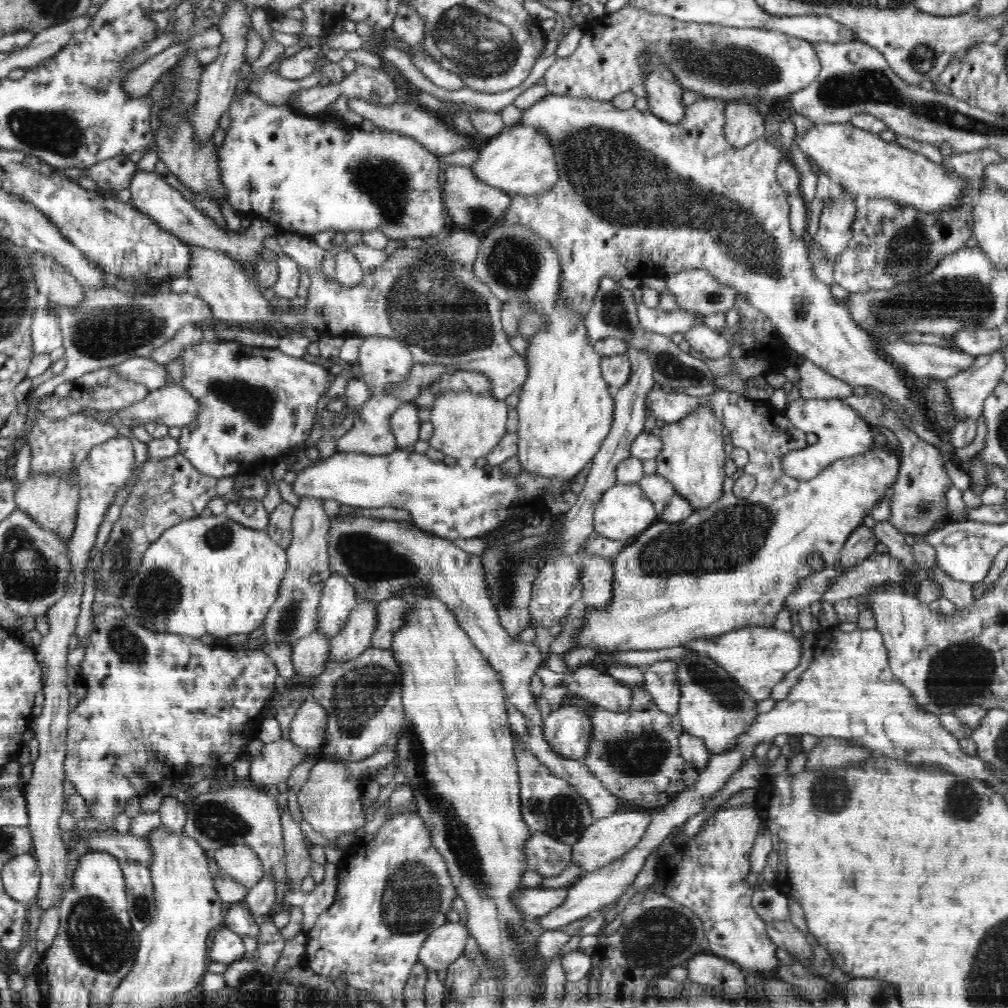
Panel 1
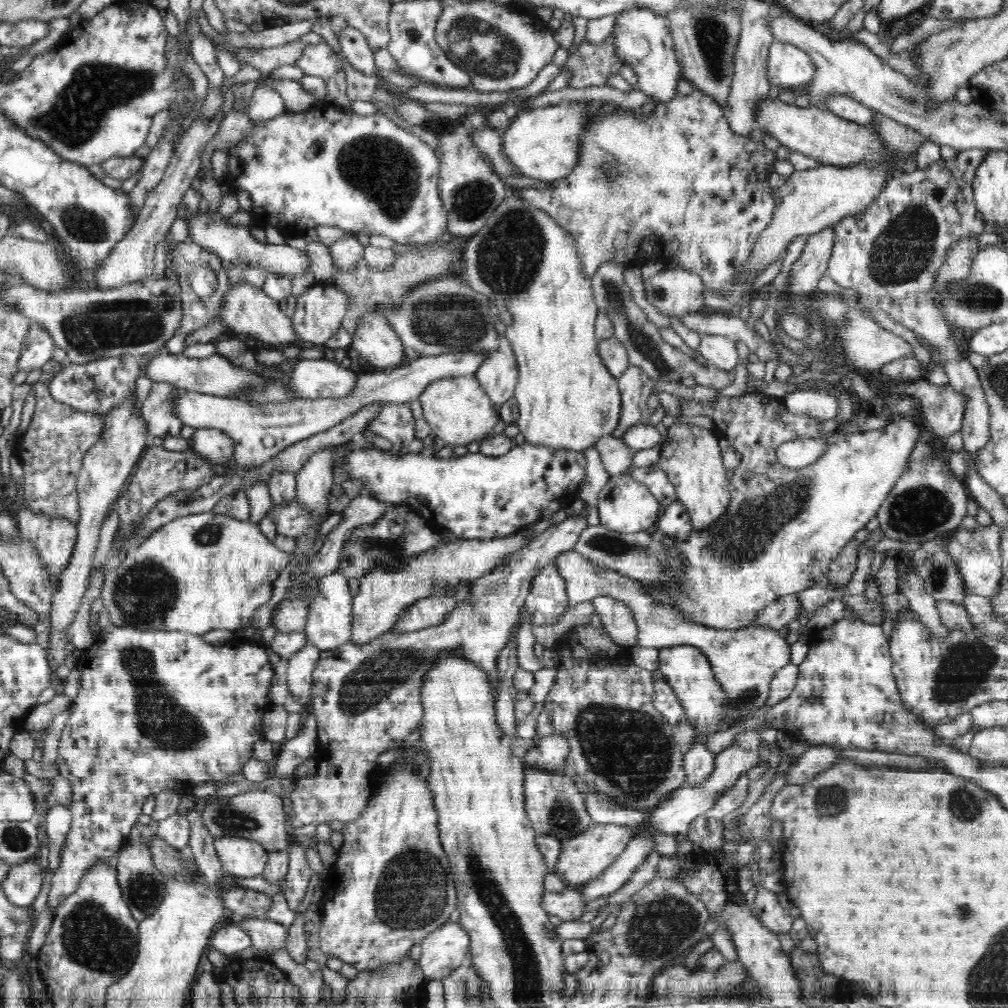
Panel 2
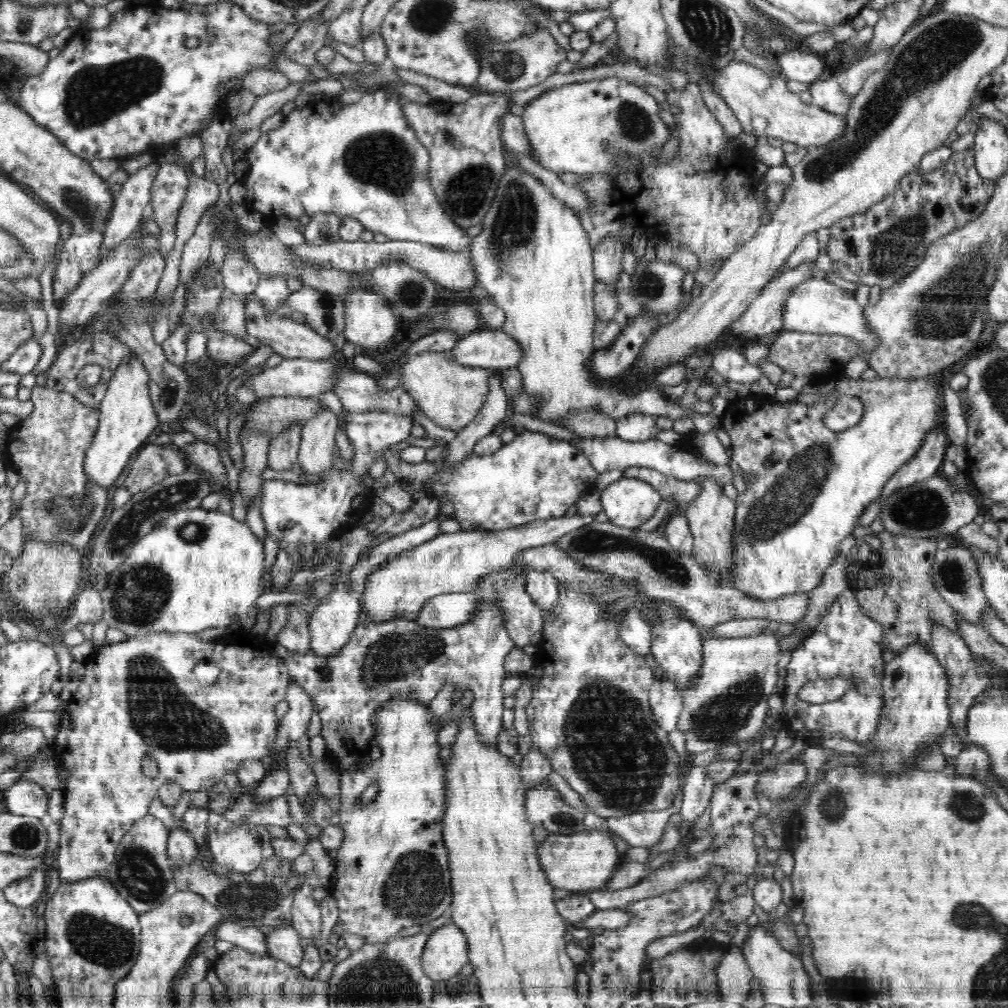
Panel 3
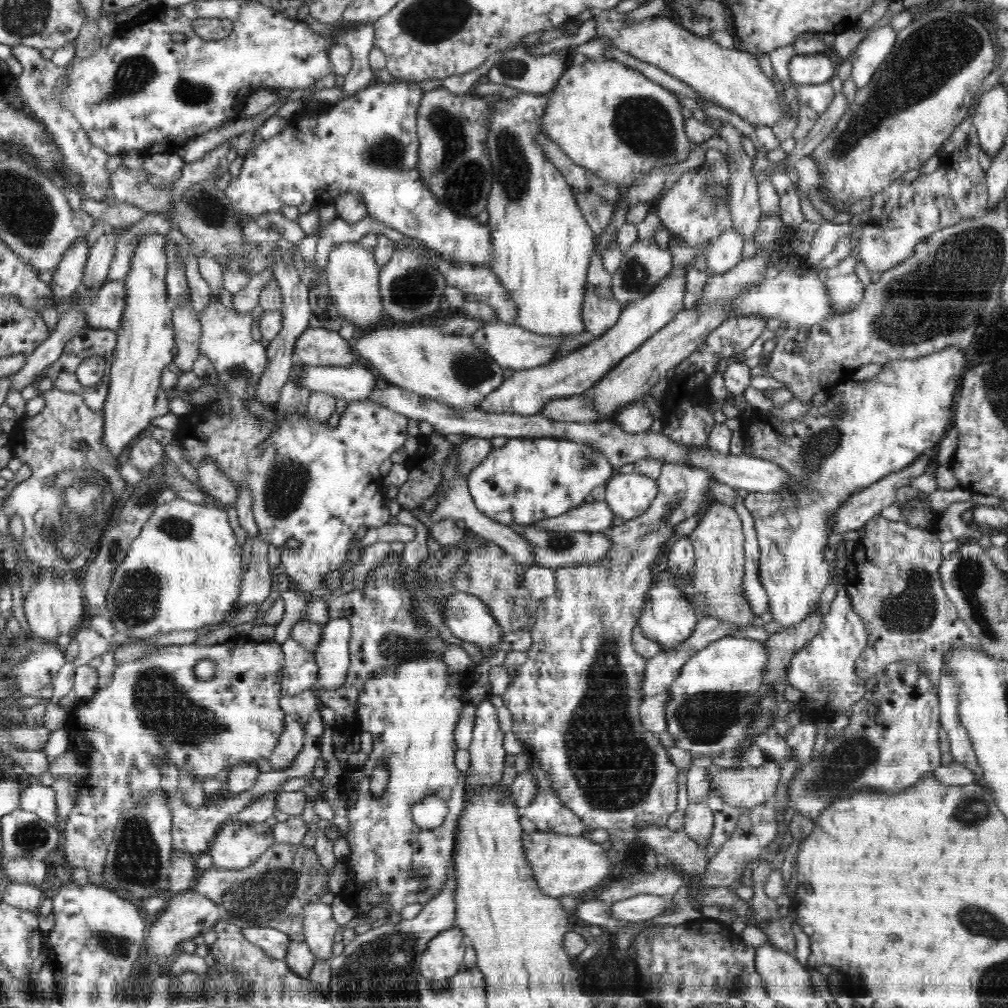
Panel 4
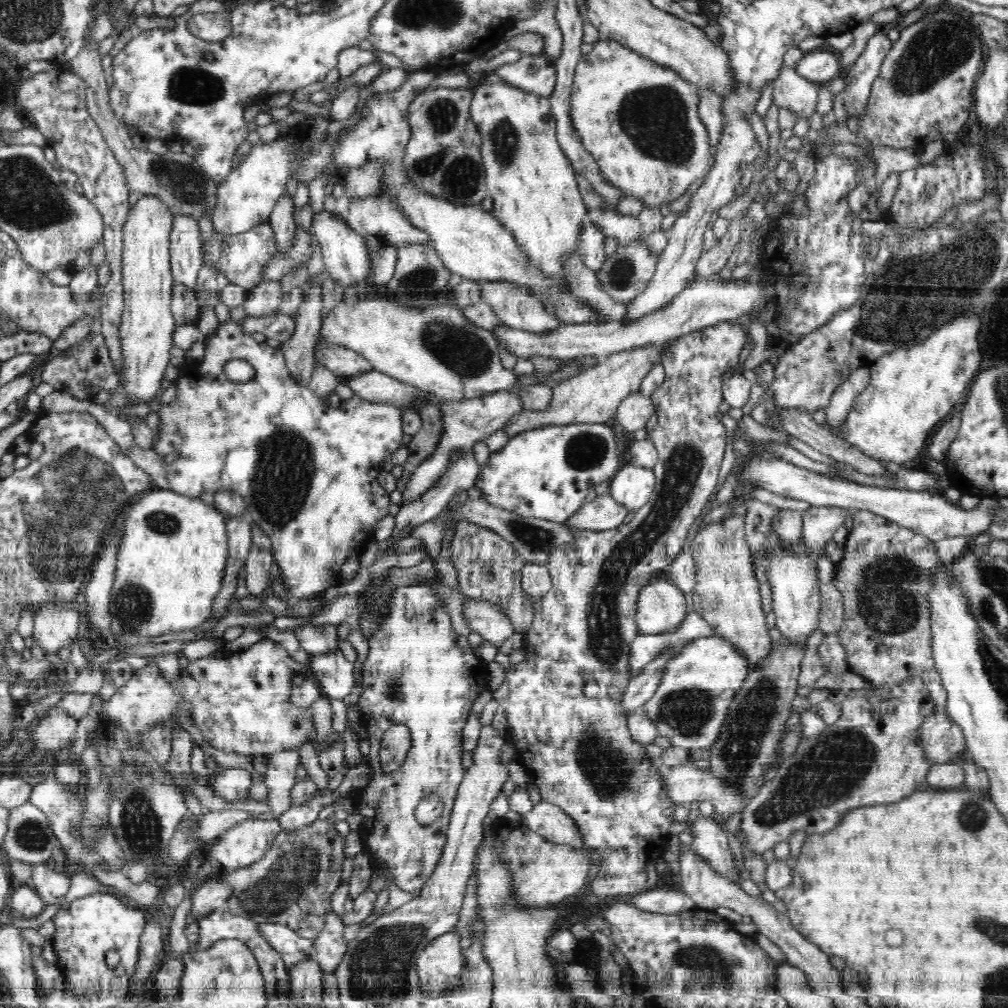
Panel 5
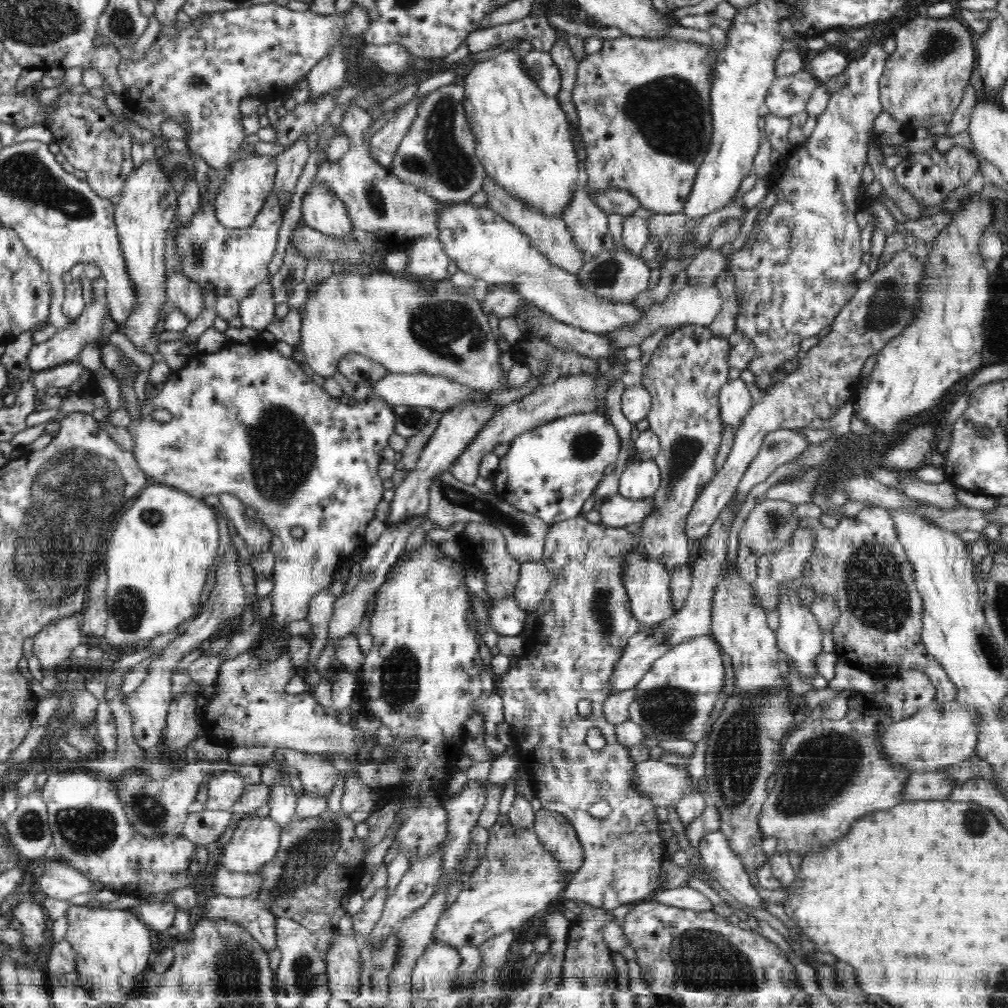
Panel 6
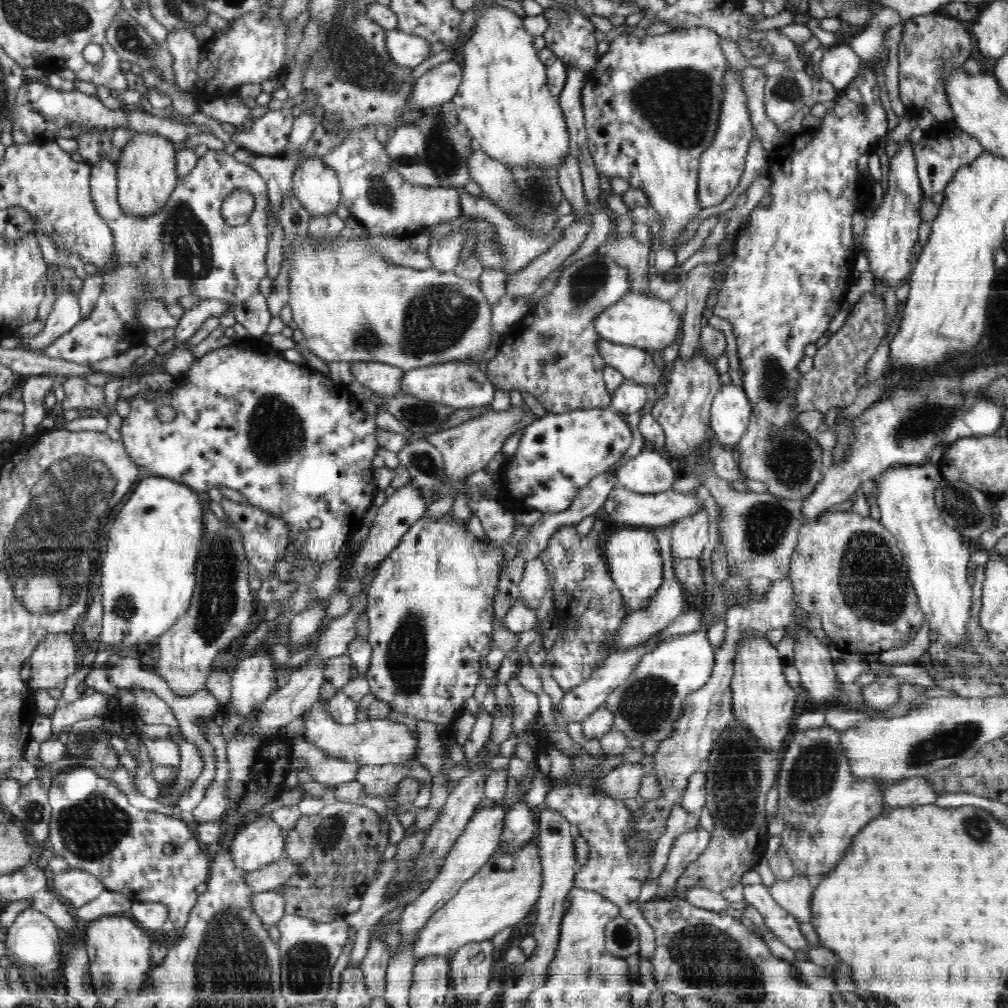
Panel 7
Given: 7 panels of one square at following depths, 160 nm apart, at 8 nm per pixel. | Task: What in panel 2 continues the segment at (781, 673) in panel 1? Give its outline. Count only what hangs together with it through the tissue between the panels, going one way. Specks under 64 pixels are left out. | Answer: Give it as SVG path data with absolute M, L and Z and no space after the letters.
M575 550L563 552L553 564L566 582L566 592L571 606L591 601L600 595L614 597L626 603L632 609L638 625L638 640L636 640L638 647L666 649L674 646L690 646L698 648L708 657L714 677L726 693L718 731L730 728L736 721L750 718L751 712L754 713L763 707L769 696L774 675L780 668L791 663L791 644L780 636L779 630L766 627L725 630L694 624L683 616L683 612L669 604L657 602L651 596L646 596L642 584L638 581L624 577L610 568L595 566Z

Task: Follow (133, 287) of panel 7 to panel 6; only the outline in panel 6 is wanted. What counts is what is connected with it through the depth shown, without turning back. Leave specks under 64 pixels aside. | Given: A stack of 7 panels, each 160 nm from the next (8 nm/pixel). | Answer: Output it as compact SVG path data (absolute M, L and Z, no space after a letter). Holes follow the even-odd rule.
M232 166L220 171L209 170L209 194L205 201L200 202L198 212L192 216L188 226L175 228L175 222L168 230L166 236L166 275L168 277L176 271L182 271L184 277L192 279L198 286L214 287L217 297L232 296L239 302L249 296L254 287L261 282L270 280L268 264L274 258L274 250L278 242L278 230L282 222L282 206L276 194L264 202L262 210L256 215L256 220L244 228L226 228L218 222L213 200L218 192L218 187L230 174ZM106 297L96 300L92 305L87 305L83 313L76 320L73 320L68 328L58 329L50 340L36 344L30 349L27 356L28 366L34 371L46 370L62 363L76 361L78 353L86 343L94 343L98 348L101 347L102 343L107 343L108 336L104 335L103 324L110 317L108 308L109 302Z

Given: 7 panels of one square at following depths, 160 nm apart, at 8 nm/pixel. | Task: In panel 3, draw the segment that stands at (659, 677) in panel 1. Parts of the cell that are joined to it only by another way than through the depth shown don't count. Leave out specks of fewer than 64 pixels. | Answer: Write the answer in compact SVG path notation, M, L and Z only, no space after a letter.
M655 681L649 688L649 703L654 721L667 733L678 728L684 697L672 681Z

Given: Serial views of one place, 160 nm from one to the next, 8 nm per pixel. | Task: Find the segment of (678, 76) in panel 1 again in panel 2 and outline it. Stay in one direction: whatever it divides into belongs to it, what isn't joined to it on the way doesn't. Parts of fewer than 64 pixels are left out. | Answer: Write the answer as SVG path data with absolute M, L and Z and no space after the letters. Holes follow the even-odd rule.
M612 33L600 44L582 42L566 64L560 66L561 72L570 73L567 88L607 87L610 76L619 74L626 64L617 56L615 41ZM775 40L768 52L766 77L770 85L791 89L809 84L815 76L812 58L794 44Z

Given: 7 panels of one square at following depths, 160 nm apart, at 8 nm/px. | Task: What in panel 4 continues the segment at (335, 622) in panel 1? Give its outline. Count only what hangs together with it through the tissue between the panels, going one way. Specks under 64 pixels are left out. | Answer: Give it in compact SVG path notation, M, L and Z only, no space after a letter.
M331 618L322 620L324 632L320 646L314 656L318 663L317 688L333 689L343 685L347 668L350 666L349 641L351 640L351 624L347 618Z

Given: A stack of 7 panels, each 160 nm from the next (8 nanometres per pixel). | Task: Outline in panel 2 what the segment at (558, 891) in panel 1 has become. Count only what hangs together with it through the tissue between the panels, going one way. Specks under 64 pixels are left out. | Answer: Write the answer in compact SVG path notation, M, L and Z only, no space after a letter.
M570 887L562 892L546 891L541 898L542 910L549 916L558 916L563 921L578 919L583 913L585 903L580 889Z

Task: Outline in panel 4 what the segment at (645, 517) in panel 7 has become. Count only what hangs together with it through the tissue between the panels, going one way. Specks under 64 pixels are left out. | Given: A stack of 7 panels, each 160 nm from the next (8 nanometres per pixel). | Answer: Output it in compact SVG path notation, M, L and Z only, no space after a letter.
M589 500L564 515L535 524L540 531L602 532L612 527L615 516L605 501Z

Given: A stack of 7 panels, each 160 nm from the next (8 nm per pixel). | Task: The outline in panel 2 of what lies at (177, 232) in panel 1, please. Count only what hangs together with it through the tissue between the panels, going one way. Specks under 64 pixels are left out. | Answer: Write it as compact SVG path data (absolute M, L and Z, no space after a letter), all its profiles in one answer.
M200 212L191 216L188 223L188 242L196 243L202 248L206 248L219 256L223 260L223 265L227 268L232 262L239 262L241 266L263 266L269 273L278 275L290 275L292 278L296 274L309 272L309 258L305 253L292 246L259 242L252 236L252 225L231 225L226 217L218 213Z

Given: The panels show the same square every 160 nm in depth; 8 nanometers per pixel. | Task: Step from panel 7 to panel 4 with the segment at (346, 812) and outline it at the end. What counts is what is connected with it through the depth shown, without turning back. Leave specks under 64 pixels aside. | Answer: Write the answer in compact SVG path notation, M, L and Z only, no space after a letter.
M274 842L264 854L252 866L238 869L221 869L214 866L202 871L194 878L193 890L202 896L209 898L218 905L221 920L227 920L242 929L246 927L261 927L278 929L285 932L290 939L304 941L303 933L303 906L309 902L318 902L324 895L325 885L329 875L326 869L318 860L314 849L305 849L302 842L300 844L284 844Z

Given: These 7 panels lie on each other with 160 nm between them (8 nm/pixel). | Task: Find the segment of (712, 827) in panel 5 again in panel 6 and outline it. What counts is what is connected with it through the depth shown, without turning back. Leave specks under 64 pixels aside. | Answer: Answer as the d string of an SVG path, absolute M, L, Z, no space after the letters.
M721 830L708 832L698 848L703 866L738 902L752 909L764 908L761 896L752 885L742 861L728 845Z

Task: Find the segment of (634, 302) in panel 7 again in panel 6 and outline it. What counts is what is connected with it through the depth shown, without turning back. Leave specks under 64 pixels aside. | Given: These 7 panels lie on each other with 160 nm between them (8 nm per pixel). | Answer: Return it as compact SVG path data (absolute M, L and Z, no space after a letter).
M470 202L448 205L447 209L437 214L436 229L446 254L456 262L459 270L492 286L513 284L526 302L534 303L556 320L583 331L607 335L624 325L635 325L647 309L638 309L632 303L612 303L589 295L578 285L577 276L552 264L534 248L517 226L487 206L476 206Z

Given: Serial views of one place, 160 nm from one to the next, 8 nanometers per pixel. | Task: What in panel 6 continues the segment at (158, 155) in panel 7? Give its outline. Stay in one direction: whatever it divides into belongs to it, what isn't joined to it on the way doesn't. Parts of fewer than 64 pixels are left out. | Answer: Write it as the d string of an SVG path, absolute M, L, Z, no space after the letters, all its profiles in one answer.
M156 156L145 163L128 176L122 194L115 202L115 225L117 226L121 251L125 260L127 273L133 289L136 292L138 304L131 310L129 317L119 323L120 331L126 334L128 340L134 344L134 348L142 354L153 356L154 362L159 357L158 346L160 339L156 332L158 316L169 301L167 294L166 263L166 236L168 230L175 222L178 206L178 194L169 183L167 175L164 175L161 159Z

